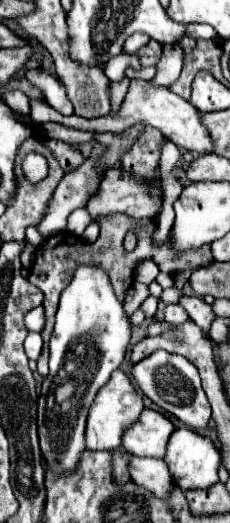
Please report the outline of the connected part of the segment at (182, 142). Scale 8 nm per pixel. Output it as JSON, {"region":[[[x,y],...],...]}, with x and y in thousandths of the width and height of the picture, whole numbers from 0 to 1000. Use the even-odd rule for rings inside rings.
{"region":[[[574,151],[565,170],[557,170],[557,182],[548,182],[548,189],[530,197],[530,208],[522,208],[522,216],[504,224],[487,224],[487,220],[461,220],[461,224],[435,224],[435,228],[348,228],[339,220],[278,224],[243,208],[226,208],[200,193],[139,193],[130,201],[139,201],[130,224],[148,231],[165,231],[174,239],[183,235],[209,235],[209,231],[243,231],[243,235],[270,235],[287,243],[365,247],[365,250],[391,250],[400,247],[400,250],[426,250],[426,254],[452,254],[452,250],[522,254],[522,247],[557,247],[583,235],[635,235],[635,239],[678,243],[687,250],[704,250],[704,258],[722,266],[739,266],[748,273],[765,273],[774,281],[791,281],[809,289],[922,293],[922,266],[904,258],[904,247],[870,235],[861,208],[843,208],[835,197],[817,197],[783,182],[748,178],[739,166],[670,166],[652,155]]]}

